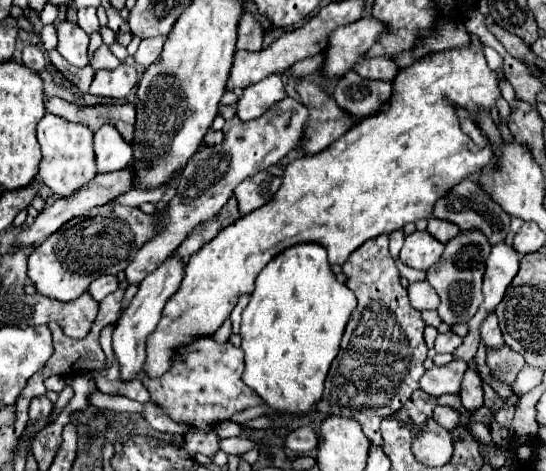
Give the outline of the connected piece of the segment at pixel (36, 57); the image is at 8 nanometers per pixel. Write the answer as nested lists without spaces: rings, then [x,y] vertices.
[[[26,46],[24,48],[24,56],[22,56],[24,64],[36,72],[40,72],[46,64],[46,58],[44,58],[44,52],[38,48],[38,46]]]

